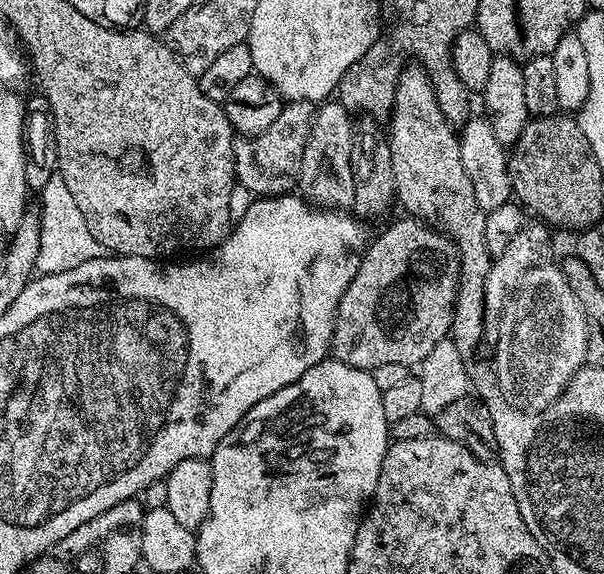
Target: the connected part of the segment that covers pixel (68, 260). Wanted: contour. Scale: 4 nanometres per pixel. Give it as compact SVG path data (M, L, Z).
M54 173L52 179L44 183L40 197L42 209L40 208L40 255L37 267L39 274L68 271L103 252L102 245L92 239L92 231L88 231L88 223L84 215L80 215L80 207L76 207L76 199L72 199L72 191L68 191L68 183L64 183L61 173Z

